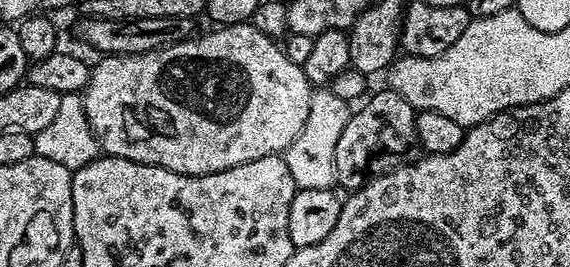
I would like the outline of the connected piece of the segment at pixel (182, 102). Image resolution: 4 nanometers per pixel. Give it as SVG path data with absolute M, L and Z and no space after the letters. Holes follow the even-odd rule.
M250 22L220 26L211 31L211 34L199 33L152 52L111 54L93 63L88 84L81 91L82 103L98 145L109 157L163 166L177 174L211 174L260 160L260 156L282 154L292 140L300 136L300 128L304 128L304 120L308 120L312 93L302 68L288 60L279 43L277 46ZM158 66L162 66L160 70L164 74L138 74L138 70L148 72L148 68L158 70Z

